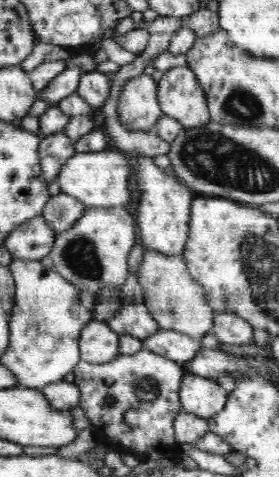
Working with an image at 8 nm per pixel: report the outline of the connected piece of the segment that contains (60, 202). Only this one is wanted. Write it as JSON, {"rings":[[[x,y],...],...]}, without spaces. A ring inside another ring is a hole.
{"rings":[[[61,192],[51,196],[41,214],[46,218],[48,226],[58,233],[71,229],[87,208],[76,197]]]}

